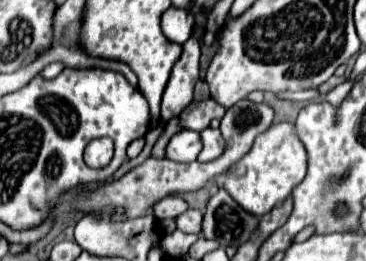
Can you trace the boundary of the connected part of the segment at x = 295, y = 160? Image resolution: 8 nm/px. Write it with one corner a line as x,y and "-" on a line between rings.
276,123
260,133
252,149
226,173
222,173
216,183
228,189
232,199
236,199
236,203
240,203
240,207
244,207
248,213
262,217
276,205
284,203
292,189
306,177
306,165
308,155
304,143
296,135
294,123

